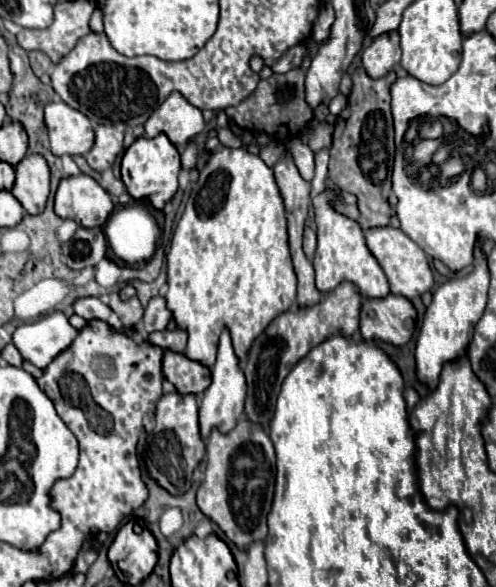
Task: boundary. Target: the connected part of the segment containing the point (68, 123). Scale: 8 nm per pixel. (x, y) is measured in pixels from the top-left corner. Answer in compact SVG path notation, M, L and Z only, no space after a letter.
M64 101L48 103L44 109L44 121L50 137L50 147L56 157L84 155L94 145L94 131L90 119L68 107Z

